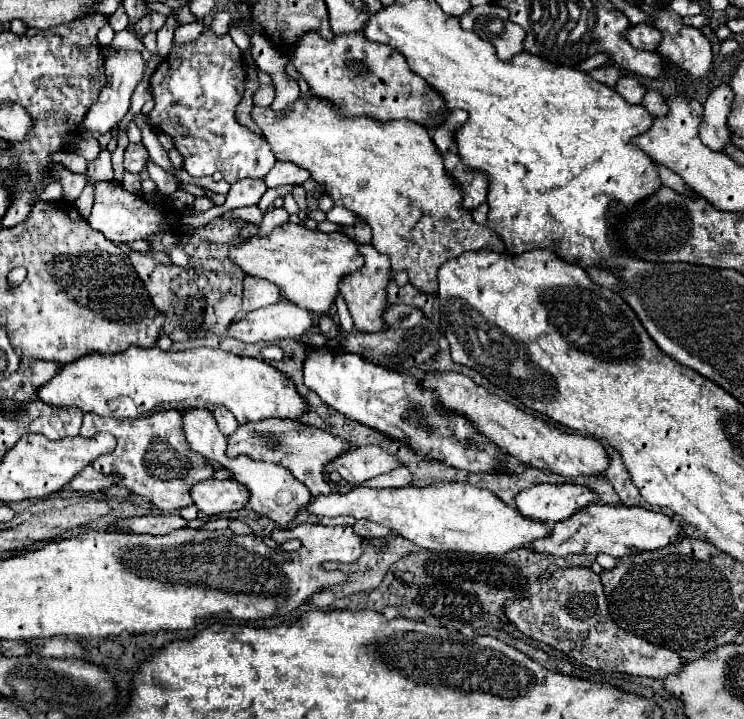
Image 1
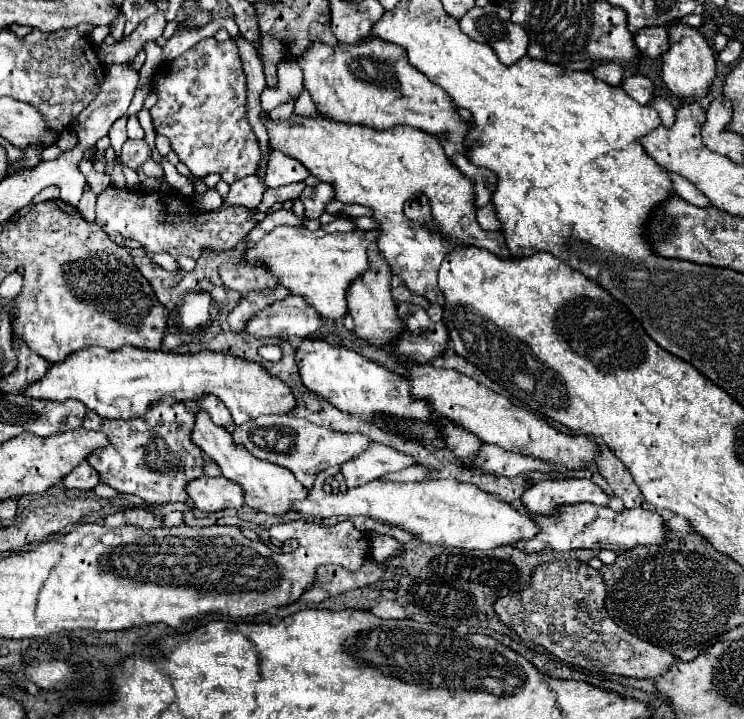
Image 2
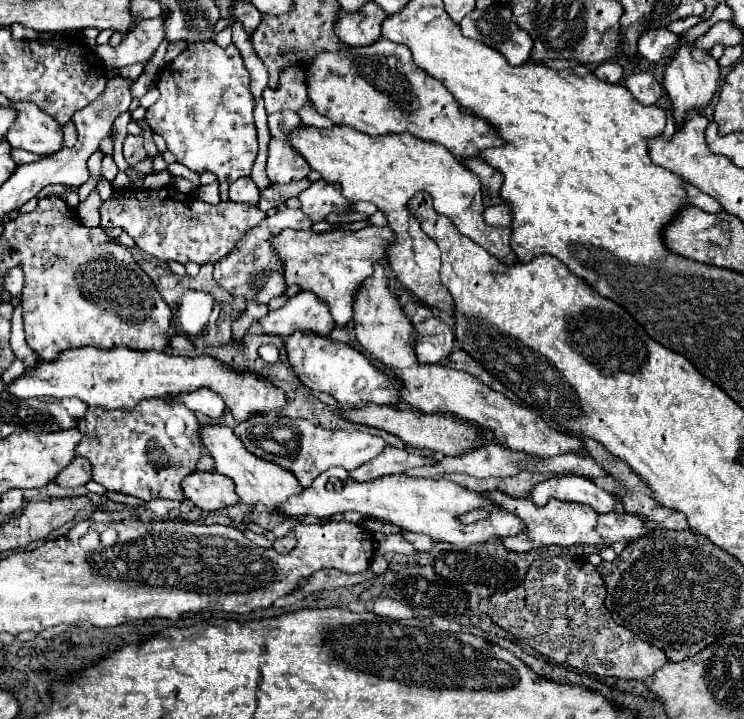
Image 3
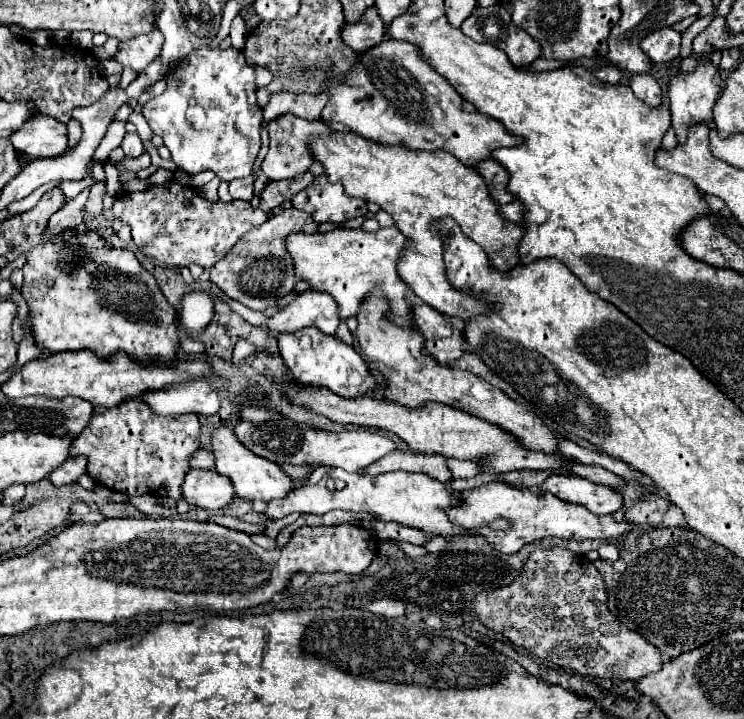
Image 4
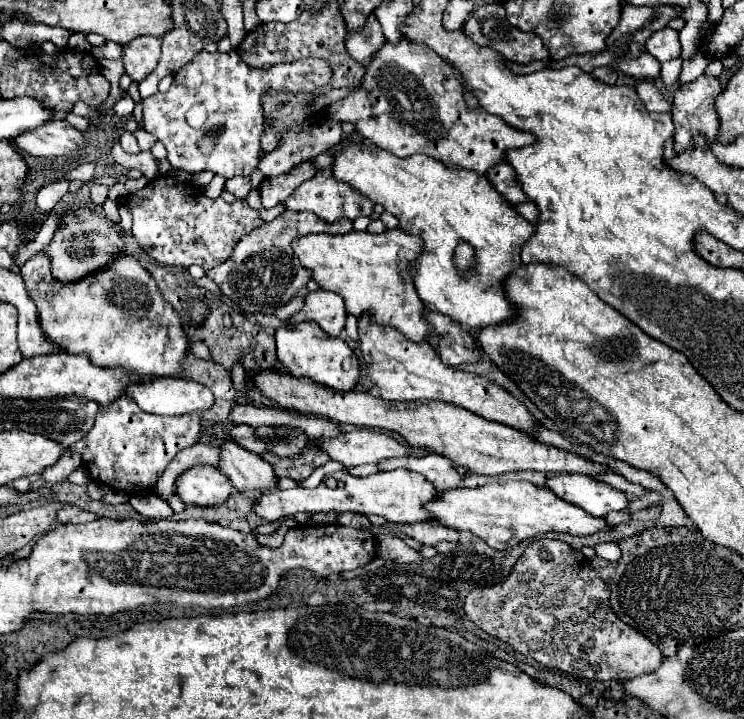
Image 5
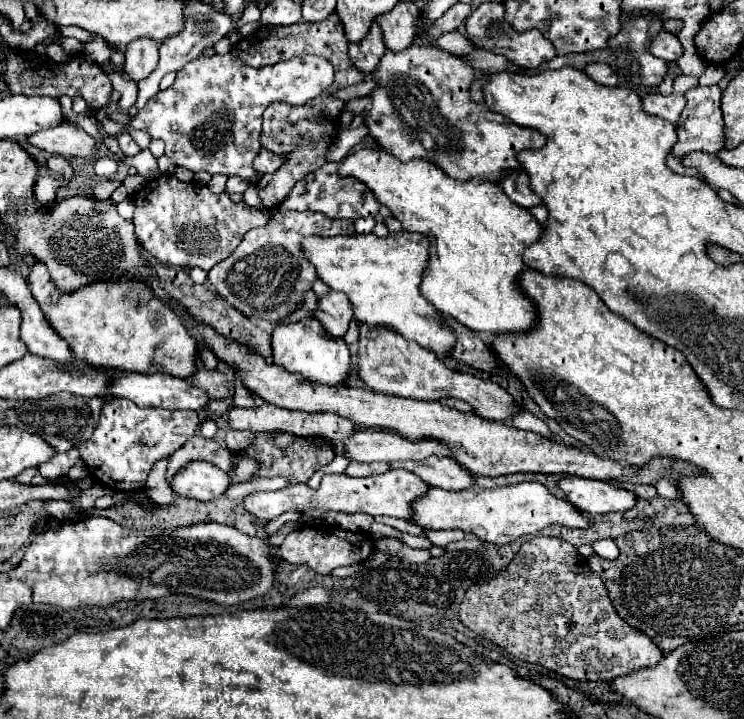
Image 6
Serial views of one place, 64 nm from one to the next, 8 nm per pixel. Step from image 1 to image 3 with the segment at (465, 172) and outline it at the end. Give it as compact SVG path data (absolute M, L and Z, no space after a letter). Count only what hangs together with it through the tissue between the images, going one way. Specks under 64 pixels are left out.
M462 158L462 164L474 172L480 178L482 184L482 196L484 196L484 206L496 206L500 204L500 184L502 184L502 174L498 170L494 170L492 166L488 166L482 160L476 158Z

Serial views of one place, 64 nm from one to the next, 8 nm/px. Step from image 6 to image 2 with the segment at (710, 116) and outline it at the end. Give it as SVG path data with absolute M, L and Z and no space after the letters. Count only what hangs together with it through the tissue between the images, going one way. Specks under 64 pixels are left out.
M672 20L666 24L666 30L670 34L670 48L664 52L664 82L672 90L672 94L682 96L682 98L700 98L708 94L708 88L716 76L716 58L714 52L708 44L708 40L692 26L686 26L678 20Z

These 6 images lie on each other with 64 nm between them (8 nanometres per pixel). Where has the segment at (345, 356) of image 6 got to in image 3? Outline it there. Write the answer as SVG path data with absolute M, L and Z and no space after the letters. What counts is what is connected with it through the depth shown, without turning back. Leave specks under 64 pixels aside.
M294 332L286 340L288 360L304 386L310 390L330 394L340 406L362 408L366 404L386 404L398 406L402 382L390 380L382 370L378 370L364 354L348 344L332 342L330 338L316 336L312 332Z

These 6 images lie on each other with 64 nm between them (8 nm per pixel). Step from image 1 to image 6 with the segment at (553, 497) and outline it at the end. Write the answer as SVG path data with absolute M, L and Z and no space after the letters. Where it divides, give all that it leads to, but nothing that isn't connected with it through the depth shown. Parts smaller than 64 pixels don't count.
M564 476L558 480L558 488L568 498L570 504L590 514L626 512L636 506L636 496L632 492L602 480Z

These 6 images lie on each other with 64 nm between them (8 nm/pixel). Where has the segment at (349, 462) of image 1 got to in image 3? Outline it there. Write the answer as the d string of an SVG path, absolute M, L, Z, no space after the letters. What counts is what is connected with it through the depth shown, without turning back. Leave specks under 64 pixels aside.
M388 446L388 448L384 448L384 452L380 452L380 456L374 456L368 464L362 464L360 468L354 468L352 472L348 472L348 476L350 476L350 480L366 482L366 480L374 480L374 478L380 478L386 474L402 474L410 468L434 464L434 462L436 460L432 460L432 458L424 458L420 454Z

